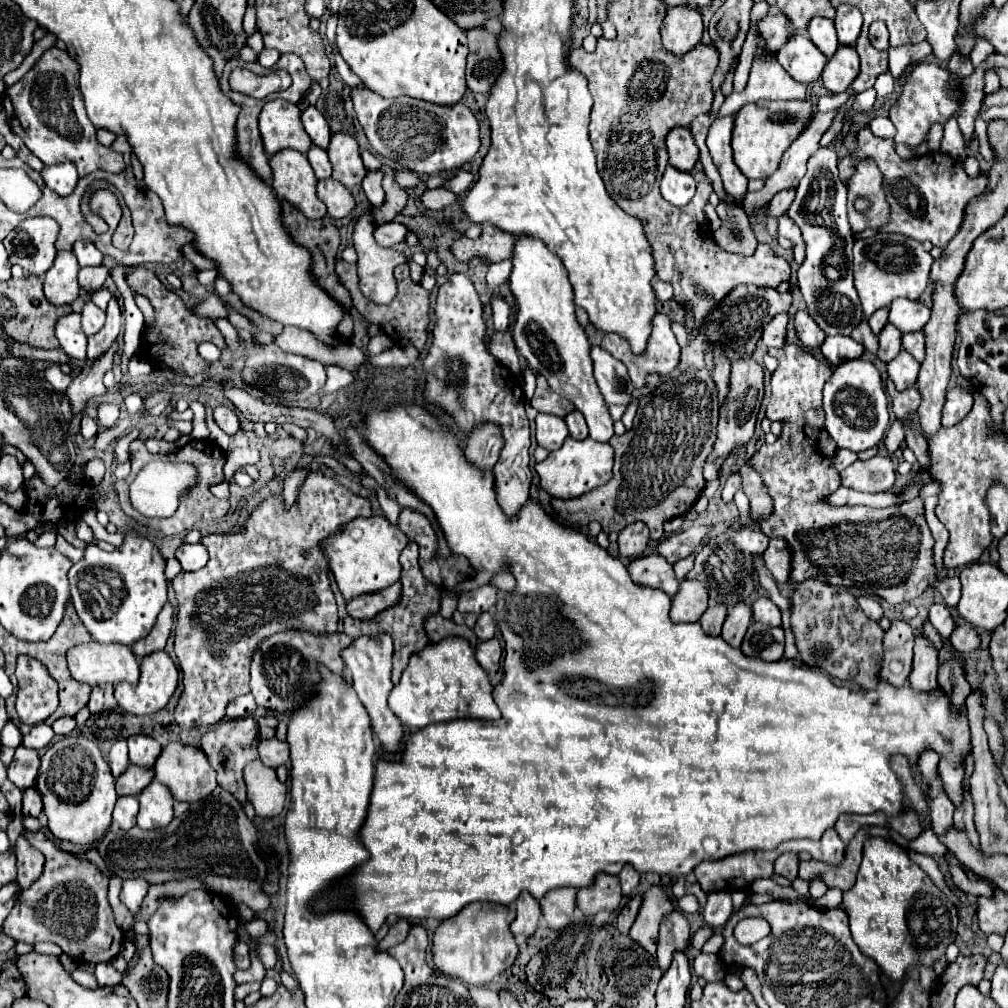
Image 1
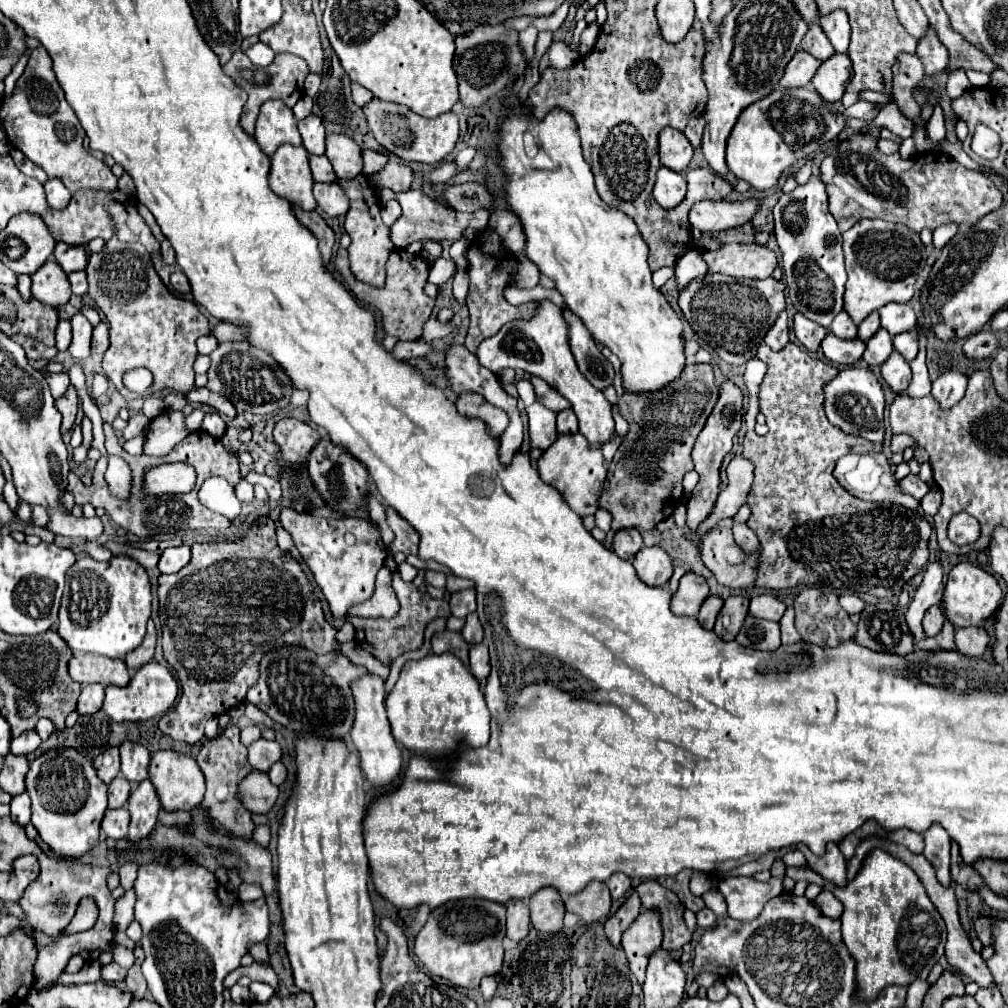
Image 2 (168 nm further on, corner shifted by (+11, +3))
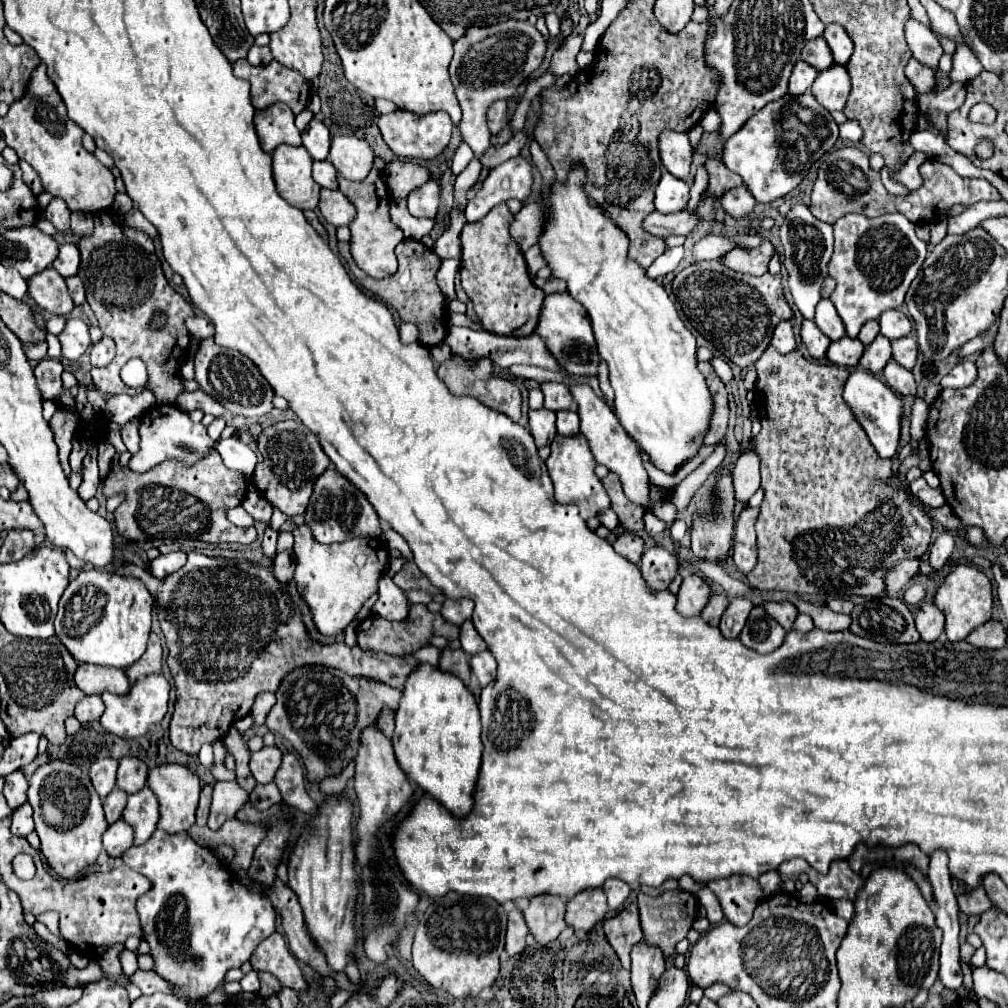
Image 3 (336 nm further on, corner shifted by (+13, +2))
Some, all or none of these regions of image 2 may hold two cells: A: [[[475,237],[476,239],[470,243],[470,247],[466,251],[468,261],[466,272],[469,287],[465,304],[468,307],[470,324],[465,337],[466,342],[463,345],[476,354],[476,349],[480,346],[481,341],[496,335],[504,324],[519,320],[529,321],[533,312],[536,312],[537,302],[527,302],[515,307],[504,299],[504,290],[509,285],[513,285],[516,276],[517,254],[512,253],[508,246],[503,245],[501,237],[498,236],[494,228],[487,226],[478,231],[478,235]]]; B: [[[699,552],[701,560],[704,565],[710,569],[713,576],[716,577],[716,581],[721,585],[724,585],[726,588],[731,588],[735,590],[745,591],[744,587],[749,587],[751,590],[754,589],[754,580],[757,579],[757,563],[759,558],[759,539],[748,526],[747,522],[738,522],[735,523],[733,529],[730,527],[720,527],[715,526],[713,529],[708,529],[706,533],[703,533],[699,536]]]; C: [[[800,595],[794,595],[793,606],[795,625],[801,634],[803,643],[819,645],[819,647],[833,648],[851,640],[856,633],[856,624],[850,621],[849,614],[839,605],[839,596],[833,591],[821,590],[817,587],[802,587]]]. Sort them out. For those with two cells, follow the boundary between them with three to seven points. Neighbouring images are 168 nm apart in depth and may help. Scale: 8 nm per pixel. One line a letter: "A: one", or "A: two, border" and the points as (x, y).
A: one
B: two, border (734, 528), (734, 542), (737, 546), (748, 554), (754, 551), (758, 552)
C: one

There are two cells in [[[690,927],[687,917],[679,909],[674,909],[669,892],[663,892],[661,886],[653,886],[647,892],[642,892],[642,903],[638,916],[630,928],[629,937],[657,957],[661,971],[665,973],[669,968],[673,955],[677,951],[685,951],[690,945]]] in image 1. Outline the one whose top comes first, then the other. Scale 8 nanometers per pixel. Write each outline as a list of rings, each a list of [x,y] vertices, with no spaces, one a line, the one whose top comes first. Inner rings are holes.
[[[653,886],[642,892],[642,903],[638,916],[630,928],[629,937],[656,956],[659,925],[663,916],[674,911],[669,892],[663,892],[661,886]]]
[[[679,909],[663,916],[659,925],[656,949],[657,963],[665,973],[669,968],[673,955],[677,951],[685,951],[690,945],[690,927],[687,917]]]

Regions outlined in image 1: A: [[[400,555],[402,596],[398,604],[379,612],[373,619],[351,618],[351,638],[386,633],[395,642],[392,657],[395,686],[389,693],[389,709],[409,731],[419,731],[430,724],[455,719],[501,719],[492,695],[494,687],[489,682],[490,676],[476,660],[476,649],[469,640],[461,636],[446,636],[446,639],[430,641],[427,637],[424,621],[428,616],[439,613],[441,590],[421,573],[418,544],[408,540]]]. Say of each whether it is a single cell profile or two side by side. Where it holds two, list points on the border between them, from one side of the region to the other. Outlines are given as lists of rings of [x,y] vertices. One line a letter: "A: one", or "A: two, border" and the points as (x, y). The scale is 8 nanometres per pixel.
A: two, border (430, 642), (417, 650), (409, 658), (396, 684)

